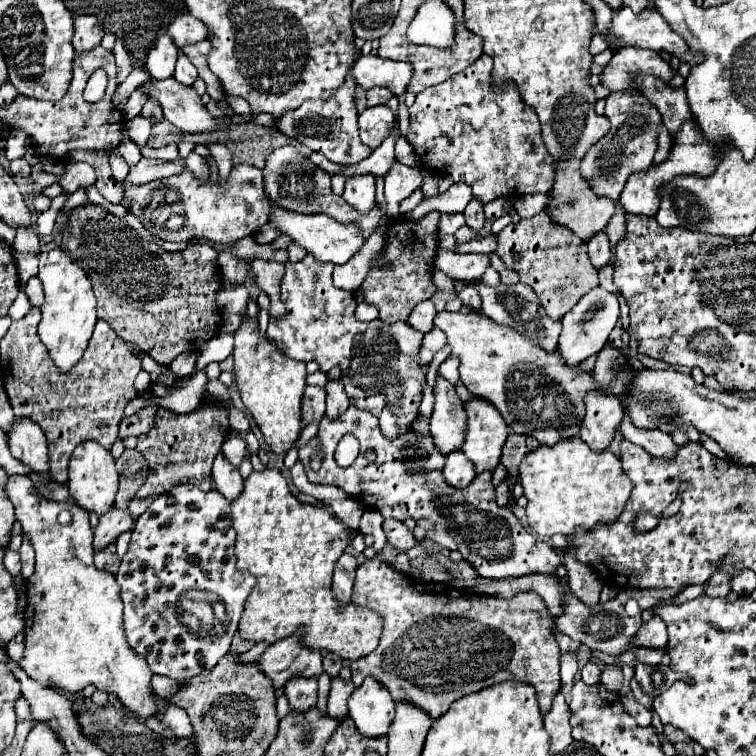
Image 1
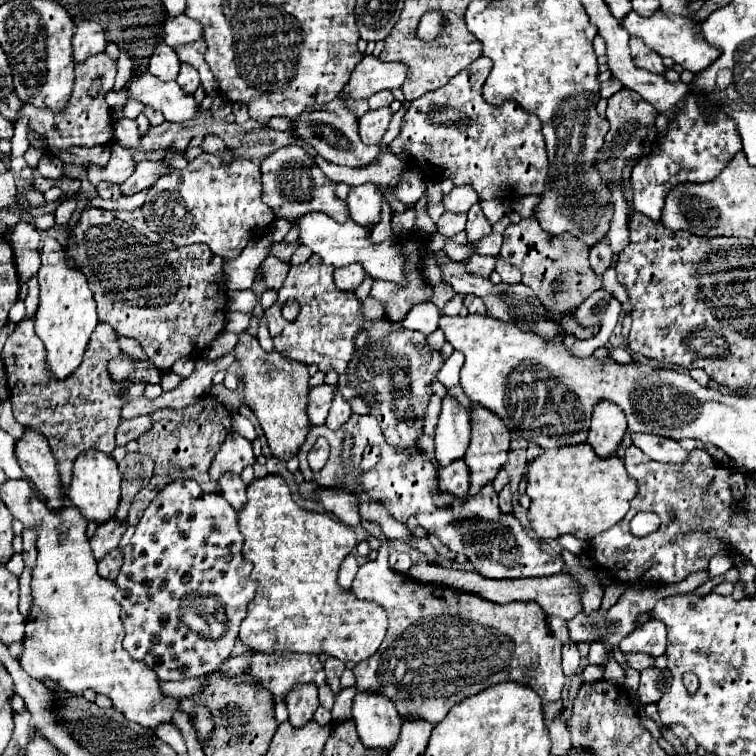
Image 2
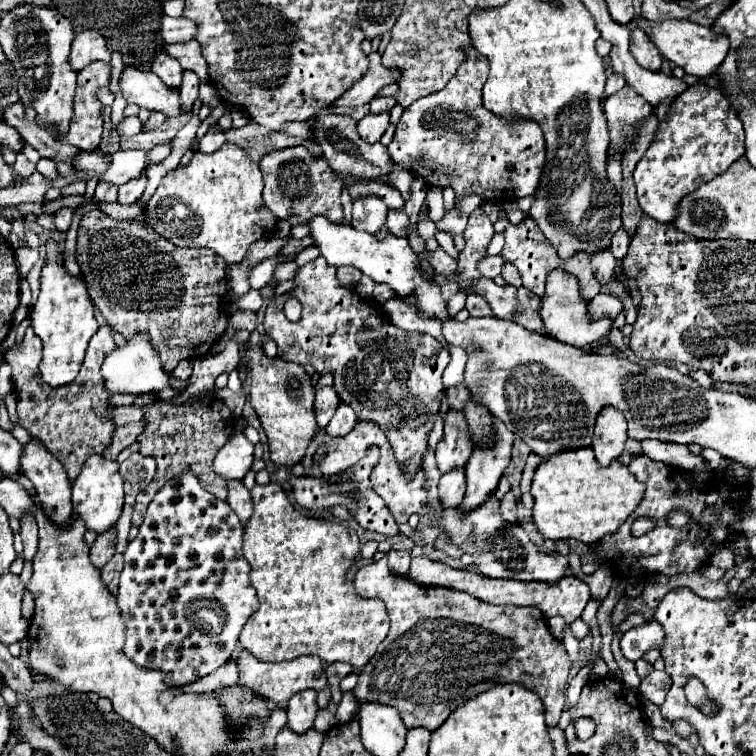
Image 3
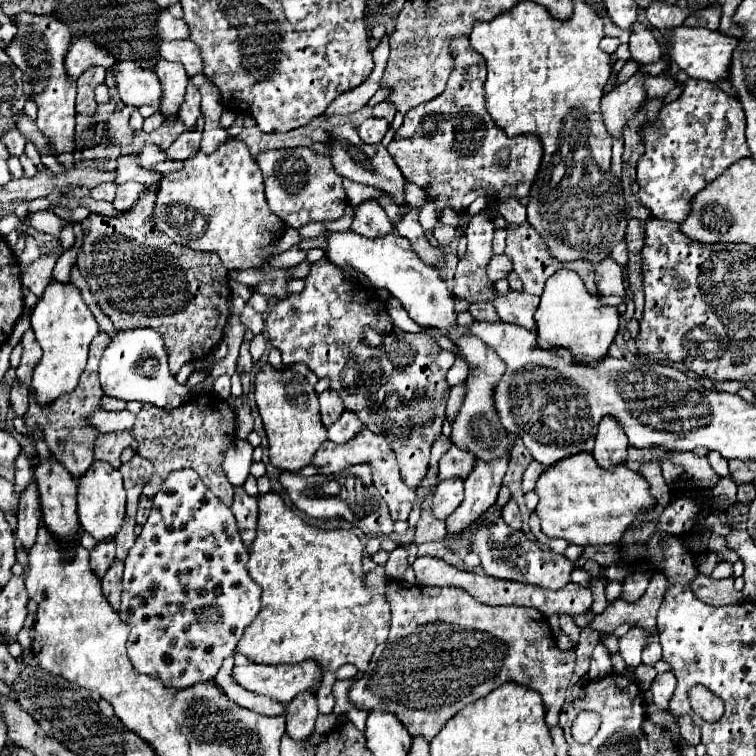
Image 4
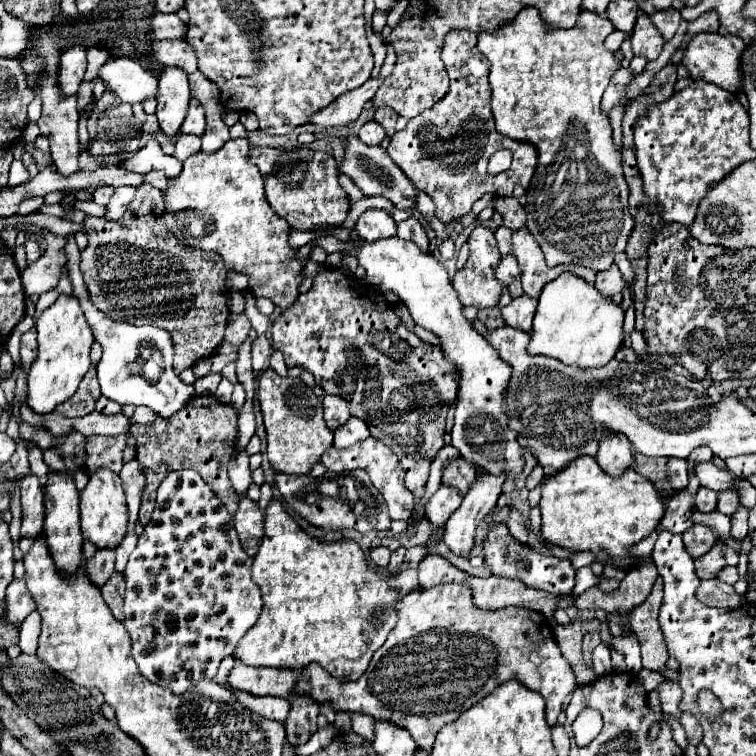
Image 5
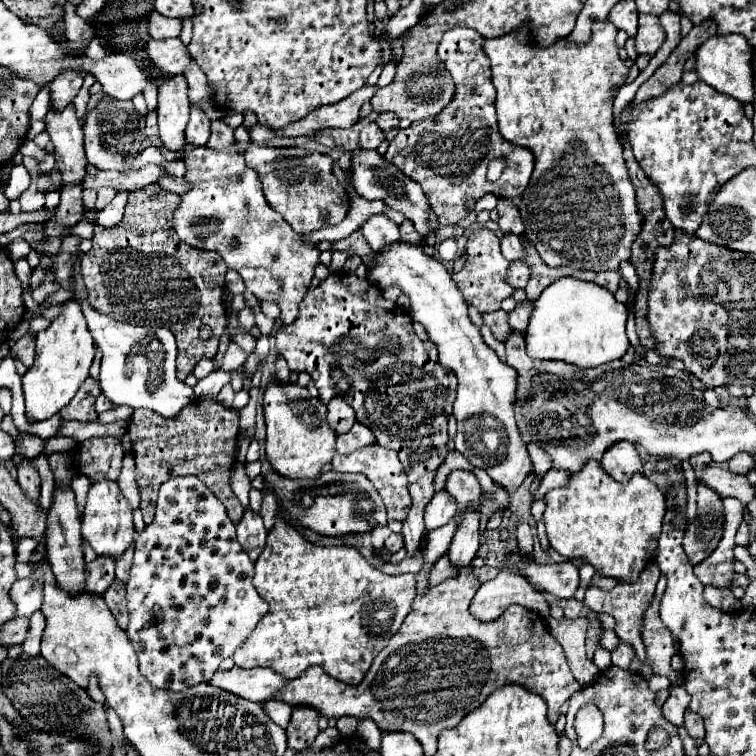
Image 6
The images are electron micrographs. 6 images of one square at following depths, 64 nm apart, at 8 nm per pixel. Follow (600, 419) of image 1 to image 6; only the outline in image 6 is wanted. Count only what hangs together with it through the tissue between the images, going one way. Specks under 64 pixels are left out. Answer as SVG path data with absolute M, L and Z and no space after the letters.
M626 440L616 442L606 450L600 460L600 466L618 482L626 482L632 474L642 472L642 460L636 448Z

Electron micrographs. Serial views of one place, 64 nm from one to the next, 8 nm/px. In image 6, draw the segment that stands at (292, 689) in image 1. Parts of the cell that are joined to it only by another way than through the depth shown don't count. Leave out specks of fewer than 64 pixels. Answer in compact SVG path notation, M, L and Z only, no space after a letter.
M296 706L292 710L292 718L288 722L286 734L288 734L288 748L296 748L296 750L304 750L308 748L318 730L318 712L310 706Z

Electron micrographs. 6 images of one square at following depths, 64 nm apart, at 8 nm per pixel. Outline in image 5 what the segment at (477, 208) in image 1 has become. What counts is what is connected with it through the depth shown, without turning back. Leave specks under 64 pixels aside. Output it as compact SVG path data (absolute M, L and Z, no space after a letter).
M478 224L470 238L468 238L468 244L470 244L470 256L464 264L464 268L460 268L456 274L454 274L454 290L458 292L458 298L464 306L474 306L474 308L488 308L488 306L496 306L498 300L500 300L500 282L492 276L492 268L496 268L496 260L500 260L500 252L498 252L498 246L496 246L496 240L494 240L494 232L482 224Z

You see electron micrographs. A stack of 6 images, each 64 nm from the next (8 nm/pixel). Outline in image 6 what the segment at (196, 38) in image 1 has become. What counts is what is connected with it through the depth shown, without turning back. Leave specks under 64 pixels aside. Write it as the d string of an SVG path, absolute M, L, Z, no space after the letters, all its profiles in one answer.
M152 12L150 20L148 20L148 30L150 30L150 36L156 40L176 38L176 36L180 36L182 22L178 18L166 18L158 12Z

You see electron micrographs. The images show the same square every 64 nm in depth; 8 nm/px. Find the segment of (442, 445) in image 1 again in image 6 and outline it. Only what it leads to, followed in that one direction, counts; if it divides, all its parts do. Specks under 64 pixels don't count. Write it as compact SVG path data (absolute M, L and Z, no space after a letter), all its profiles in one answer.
M454 470L446 478L446 490L456 498L458 510L468 504L472 498L480 496L480 484L476 476L468 470Z

